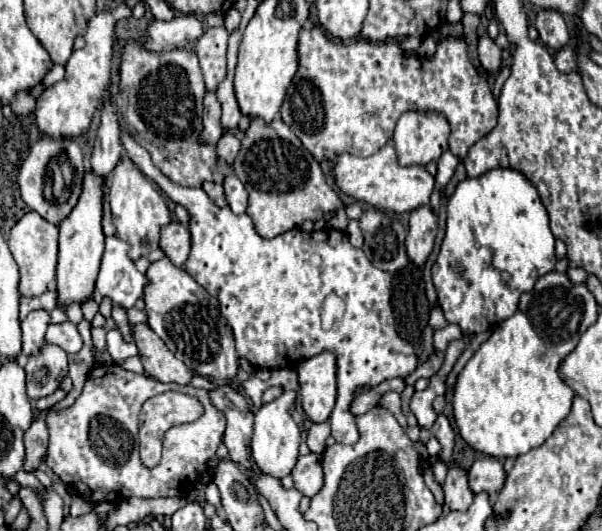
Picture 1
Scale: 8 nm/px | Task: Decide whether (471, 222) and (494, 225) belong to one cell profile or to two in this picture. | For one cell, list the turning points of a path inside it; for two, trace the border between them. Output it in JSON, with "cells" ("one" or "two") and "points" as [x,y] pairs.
{"cells":"one","points":[[489,201],[496,217]]}

